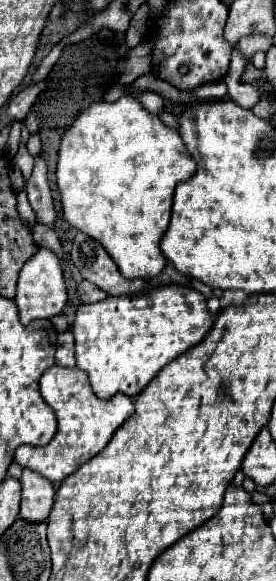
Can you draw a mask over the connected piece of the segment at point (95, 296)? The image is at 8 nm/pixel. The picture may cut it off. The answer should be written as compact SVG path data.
M83 280L83 282L79 284L77 294L79 294L81 302L87 302L87 304L101 302L101 300L105 300L105 298L107 298L107 294L105 294L103 290L97 290L97 286L93 286L93 284L91 284L91 282L87 282L87 280Z

